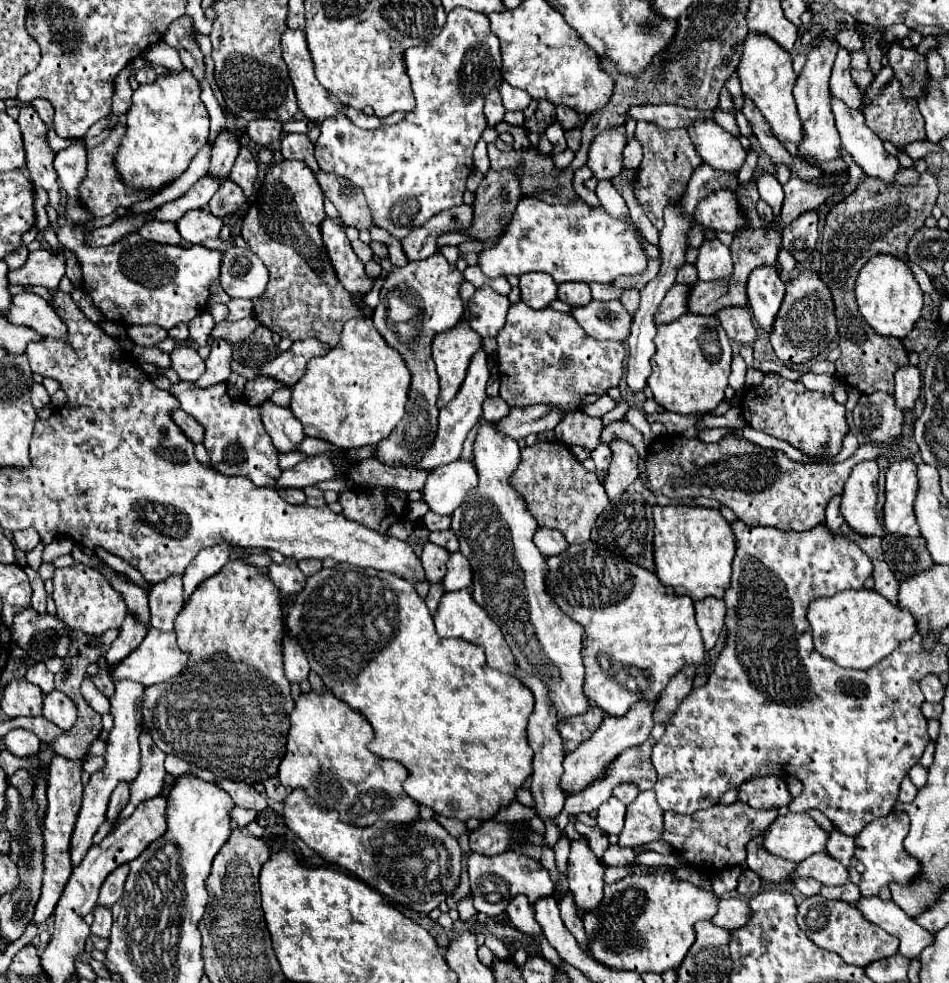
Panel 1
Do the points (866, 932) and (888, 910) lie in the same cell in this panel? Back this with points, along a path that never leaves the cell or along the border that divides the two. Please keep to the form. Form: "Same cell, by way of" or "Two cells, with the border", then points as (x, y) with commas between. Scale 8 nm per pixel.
Two cells, with the border (854, 904), (856, 909), (862, 913), (864, 919), (871, 921), (874, 925), (884, 929), (886, 933), (899, 939), (899, 952)

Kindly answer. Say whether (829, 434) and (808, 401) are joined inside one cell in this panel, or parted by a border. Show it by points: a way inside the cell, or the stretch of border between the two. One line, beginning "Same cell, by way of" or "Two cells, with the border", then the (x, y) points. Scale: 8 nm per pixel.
Same cell, by way of (814, 420)

